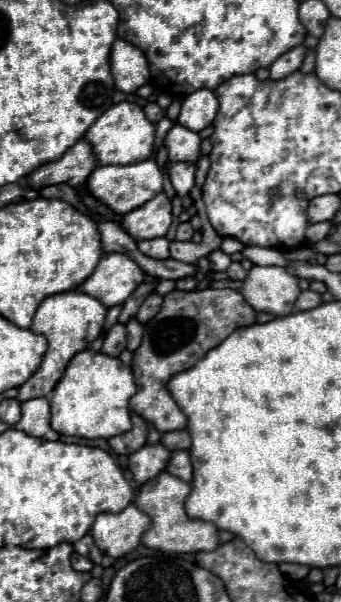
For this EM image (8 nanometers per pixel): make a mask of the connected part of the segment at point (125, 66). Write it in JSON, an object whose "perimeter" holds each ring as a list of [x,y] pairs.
{"perimeter":[[[116,40],[112,44],[110,54],[110,70],[114,76],[114,84],[122,92],[136,92],[140,86],[144,86],[150,78],[148,62],[136,46],[124,40]]]}

